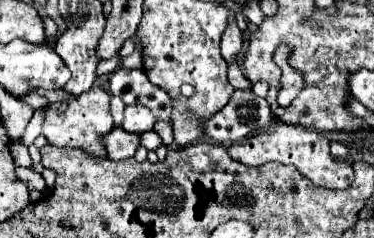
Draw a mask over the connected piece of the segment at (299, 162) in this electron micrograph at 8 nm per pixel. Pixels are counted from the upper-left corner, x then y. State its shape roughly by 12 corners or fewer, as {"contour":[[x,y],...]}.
{"contour":[[280,121],[228,153],[244,165],[294,165],[315,185],[348,189],[350,161],[330,139]]}

